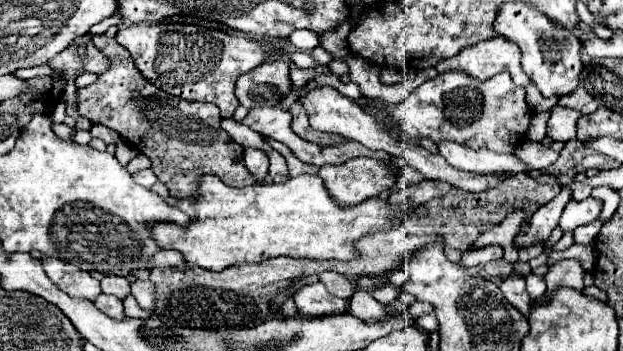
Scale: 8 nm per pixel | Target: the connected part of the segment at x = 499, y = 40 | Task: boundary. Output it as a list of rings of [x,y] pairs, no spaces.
[[[496,36],[494,40],[484,40],[480,44],[464,48],[458,56],[450,60],[442,60],[436,66],[436,70],[440,74],[450,70],[462,70],[478,80],[488,80],[494,74],[500,74],[506,70],[510,72],[512,80],[518,86],[526,86],[530,78],[522,72],[520,60],[522,60],[522,50],[518,48],[518,44],[502,36]]]

